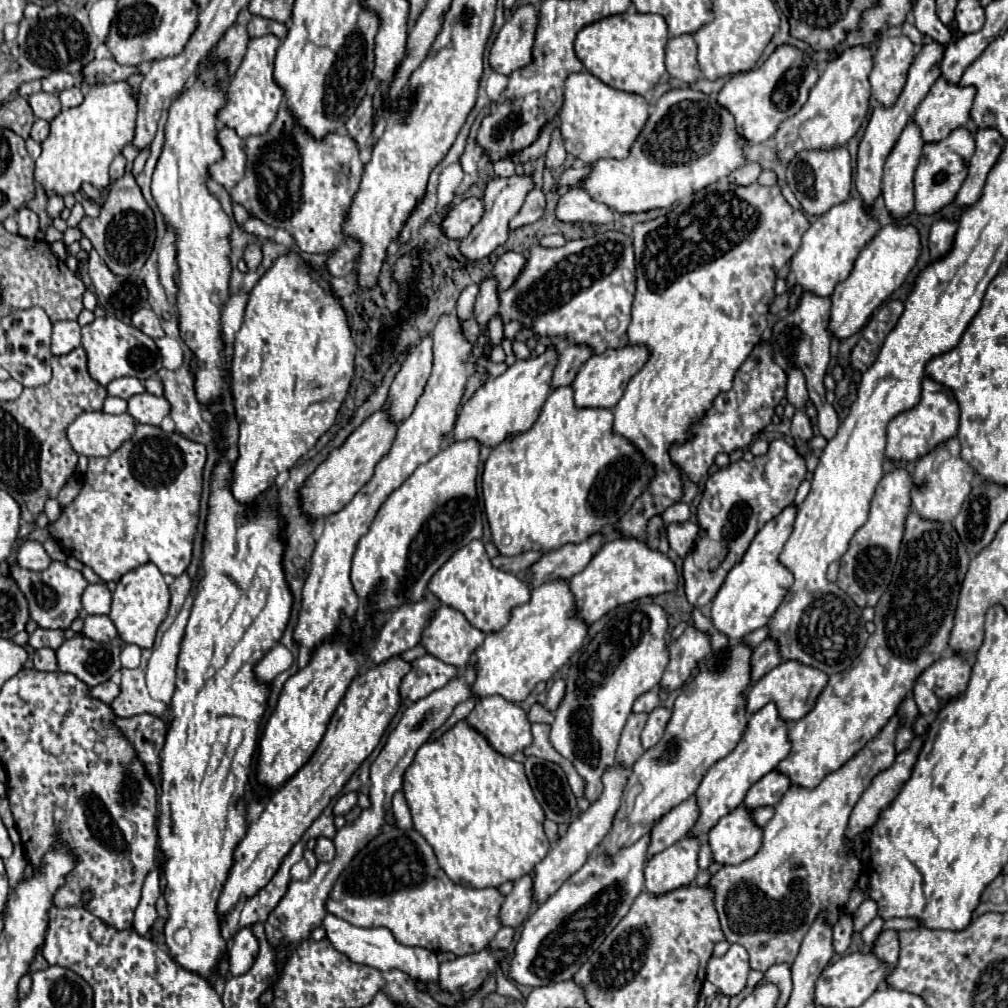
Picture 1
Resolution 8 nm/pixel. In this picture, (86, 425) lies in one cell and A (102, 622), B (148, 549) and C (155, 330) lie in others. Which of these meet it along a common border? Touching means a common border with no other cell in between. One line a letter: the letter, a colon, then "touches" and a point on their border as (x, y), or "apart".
A: apart
B: touches (117, 447)
C: apart

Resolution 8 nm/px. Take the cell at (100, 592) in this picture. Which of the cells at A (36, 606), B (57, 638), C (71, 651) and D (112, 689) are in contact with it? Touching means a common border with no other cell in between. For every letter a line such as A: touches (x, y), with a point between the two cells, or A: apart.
A: touches (81, 599)
B: apart
C: apart
D: apart

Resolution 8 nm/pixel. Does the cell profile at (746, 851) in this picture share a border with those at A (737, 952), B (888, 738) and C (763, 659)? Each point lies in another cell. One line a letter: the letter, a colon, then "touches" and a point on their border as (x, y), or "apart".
A: apart
B: touches (749, 857)
C: apart

